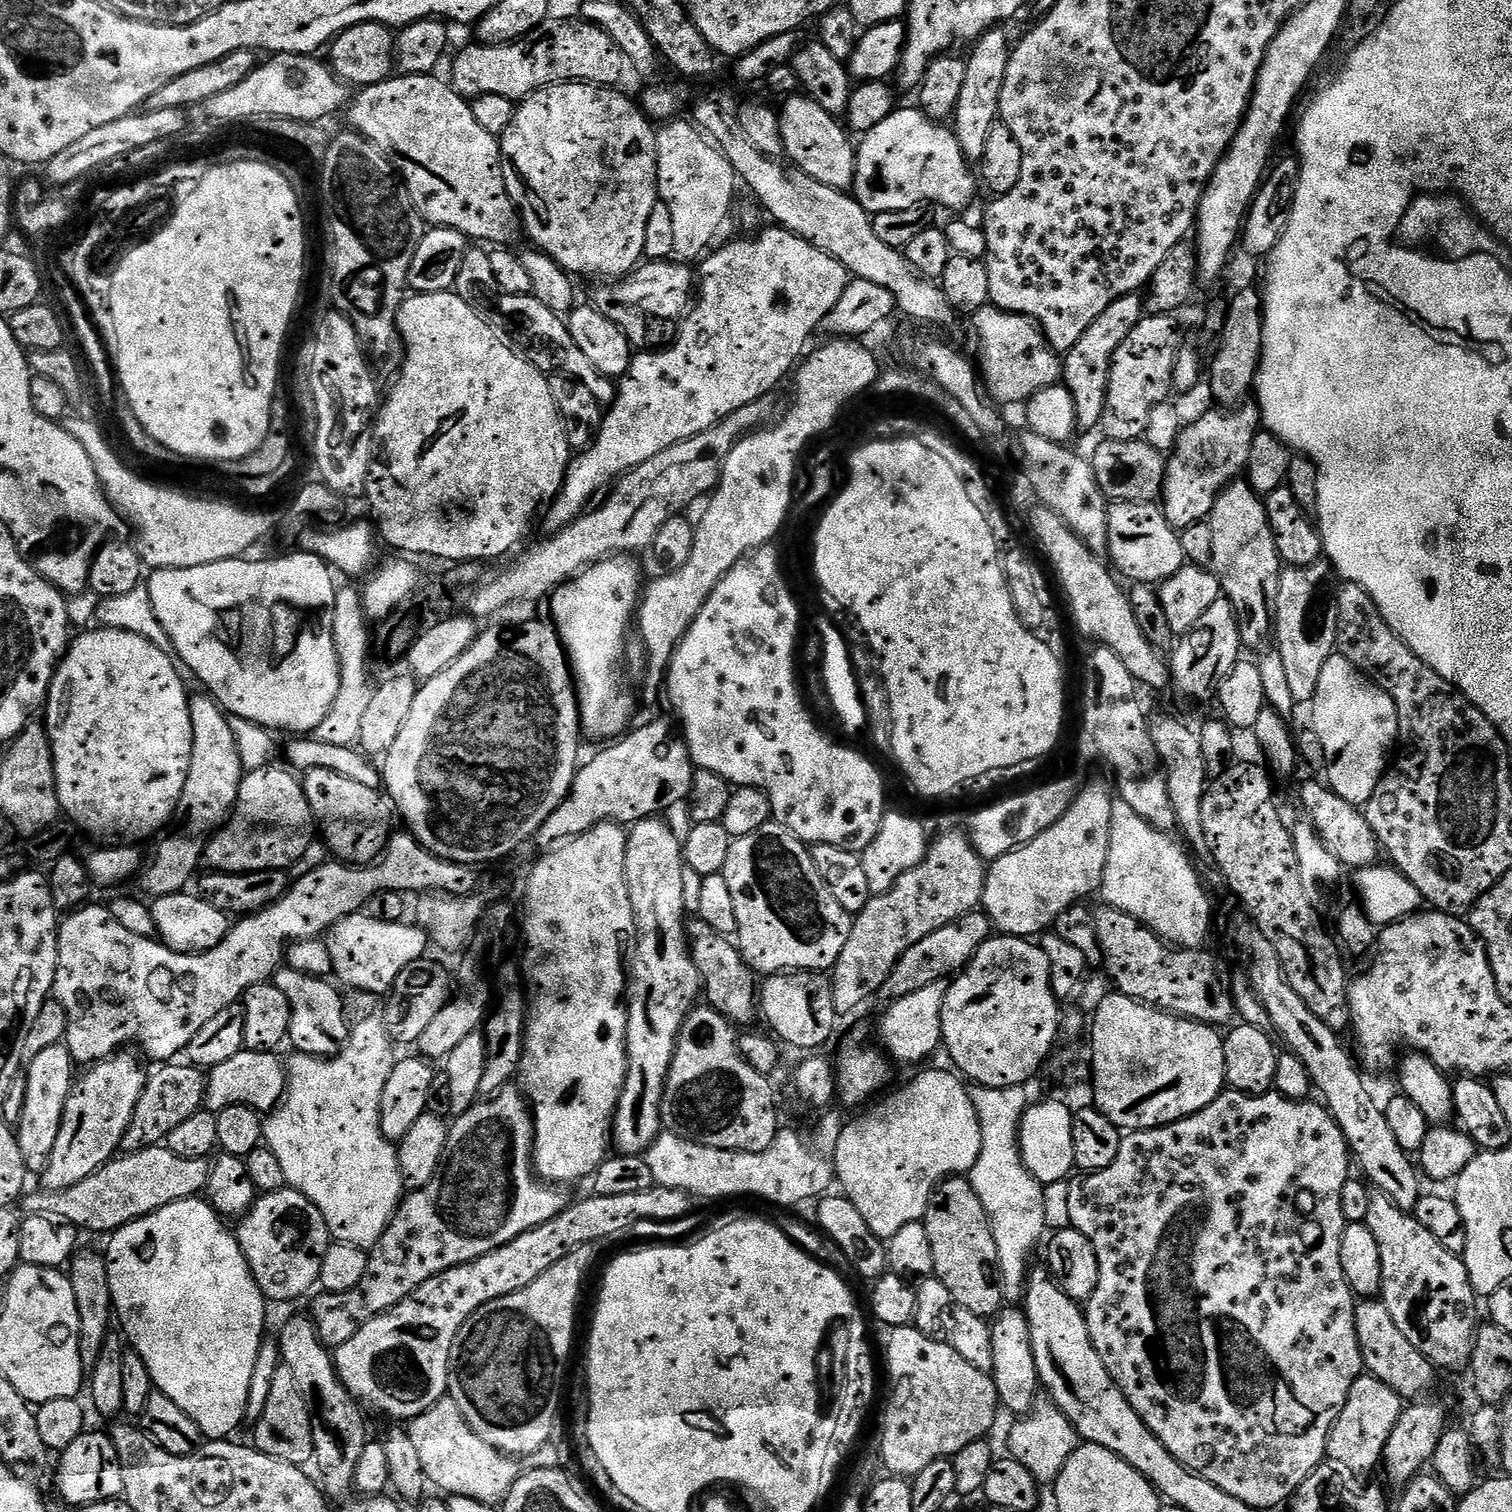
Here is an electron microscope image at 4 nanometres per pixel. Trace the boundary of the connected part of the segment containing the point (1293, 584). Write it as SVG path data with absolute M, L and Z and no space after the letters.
M1321 558L1305 568L1288 566L1280 573L1280 593L1276 607L1275 639L1280 639L1278 651L1286 666L1286 678L1297 702L1311 701L1318 690L1322 666L1337 651L1342 596L1336 593L1338 573L1327 559Z

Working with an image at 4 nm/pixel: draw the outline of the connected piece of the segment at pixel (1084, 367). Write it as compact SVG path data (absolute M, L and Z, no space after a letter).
M1139 295L1118 298L1118 302L1110 302L1110 306L1106 306L1106 310L1102 310L1102 314L1098 314L1090 326L1086 326L1086 334L1074 342L1072 349L1063 353L1062 383L1074 398L1076 426L1081 433L1095 433L1099 429L1102 410L1106 406L1114 350L1122 346L1122 342L1130 335L1130 330L1134 330L1134 326L1138 326L1145 315L1145 301Z

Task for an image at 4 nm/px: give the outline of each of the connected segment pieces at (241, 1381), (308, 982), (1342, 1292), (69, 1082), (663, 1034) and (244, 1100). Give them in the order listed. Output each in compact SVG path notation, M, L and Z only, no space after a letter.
M193 1198L191 1200L179 1200L174 1202L170 1206L162 1206L156 1212L151 1212L146 1214L142 1218L138 1218L134 1222L129 1224L124 1224L120 1228L117 1228L115 1232L111 1233L110 1239L112 1240L106 1247L106 1259L108 1261L108 1273L110 1274L110 1294L112 1295L112 1307L114 1309L115 1319L118 1321L118 1324L121 1324L124 1329L122 1329L123 1335L126 1337L127 1343L130 1345L131 1351L137 1352L138 1355L142 1358L142 1362L146 1362L146 1370L150 1374L152 1383L154 1385L155 1391L166 1394L166 1398L170 1398L170 1402L175 1402L178 1405L178 1410L182 1410L192 1421L195 1422L202 1430L202 1434L209 1440L222 1440L228 1437L231 1437L233 1434L232 1431L239 1426L240 1423L245 1423L246 1413L248 1410L248 1399L250 1398L250 1386L252 1385L252 1379L254 1378L254 1366L258 1362L258 1354L262 1345L265 1343L266 1337L264 1337L264 1319L268 1316L269 1305L266 1303L266 1297L264 1291L258 1286L258 1282L254 1278L254 1274L250 1266L248 1265L248 1259L244 1257L242 1250L240 1249L240 1243L236 1240L235 1231L231 1227L227 1228L224 1224L225 1221L222 1219L219 1212L208 1203L207 1199L204 1198Z
M282 966L277 969L272 983L286 994L291 1004L291 1030L289 1043L310 1056L336 1056L344 1048L350 1035L350 1024L346 1022L344 1002L329 979L302 974L296 968Z
M1225 1090L1220 1093L1219 1098L1210 1102L1210 1106L1198 1110L1192 1116L1175 1120L1173 1124L1163 1124L1161 1128L1143 1128L1141 1132L1129 1131L1121 1139L1118 1158L1114 1158L1114 1162L1110 1162L1110 1166L1106 1166L1101 1172L1085 1175L1083 1177L1084 1185L1078 1188L1078 1191L1070 1198L1072 1227L1078 1229L1082 1234L1086 1234L1086 1238L1094 1246L1098 1258L1100 1281L1094 1294L1086 1302L1086 1315L1090 1338L1094 1342L1110 1378L1114 1378L1114 1382L1122 1390L1122 1394L1128 1399L1130 1406L1134 1406L1134 1410L1142 1418L1142 1422L1146 1422L1146 1426L1155 1434L1158 1442L1162 1442L1162 1446L1166 1446L1166 1450L1170 1450L1170 1454L1174 1454L1174 1458L1178 1462L1182 1462L1189 1470L1206 1478L1206 1482L1214 1482L1214 1486L1218 1486L1218 1490L1226 1490L1226 1494L1238 1498L1238 1502L1246 1502L1246 1506L1254 1506L1258 1510L1276 1508L1279 1504L1287 1505L1302 1486L1302 1482L1306 1482L1306 1478L1310 1478L1310 1474L1314 1474L1314 1470L1320 1464L1325 1463L1330 1430L1334 1426L1334 1422L1338 1422L1338 1418L1350 1398L1350 1386L1354 1386L1354 1382L1365 1371L1356 1329L1358 1300L1342 1270L1342 1234L1346 1227L1342 1214L1342 1186L1346 1186L1346 1182L1350 1179L1350 1172L1348 1172L1350 1149L1348 1140L1342 1134L1336 1119L1328 1112L1327 1107L1320 1102L1312 1103L1311 1099L1287 1100L1275 1090L1265 1092L1263 1096L1250 1096L1246 1092Z
M64 1042L46 1046L46 1050L42 1050L42 1054L31 1057L27 1065L26 1075L23 1077L26 1094L22 1102L20 1122L15 1125L14 1131L18 1146L22 1150L24 1165L28 1167L29 1173L43 1173L50 1162L50 1154L54 1154L54 1142L58 1142L62 1114L66 1110L66 1102L74 1083L72 1068L74 1069L74 1061L67 1043Z
M649 818L647 820L638 820L631 825L628 832L628 850L626 854L626 878L628 879L628 889L630 890L630 902L634 910L634 918L636 919L636 931L634 941L636 940L636 976L634 972L634 992L636 988L636 997L631 997L630 1011L628 1014L628 1078L624 1083L624 1093L620 1098L620 1105L616 1110L616 1119L614 1121L613 1139L614 1148L617 1153L625 1156L639 1156L647 1153L652 1145L660 1140L662 1130L660 1127L664 1124L664 1116L660 1111L664 1108L664 1096L666 1100L666 1089L668 1088L668 1078L672 1074L672 1061L676 1059L676 1049L681 1043L682 1035L680 1031L685 1031L686 1025L689 1023L694 1009L698 1002L696 999L702 996L702 979L700 970L696 965L696 958L693 955L688 929L686 927L686 919L684 920L684 907L688 904L688 884L684 881L684 872L686 873L686 861L684 859L684 845L681 837L676 837L676 832L670 825L664 821L664 818Z
M249 1052L234 1054L227 1062L214 1066L206 1076L204 1085L204 1108L218 1113L226 1106L245 1104L255 1112L267 1114L284 1098L286 1083L286 1064L279 1060L276 1052Z

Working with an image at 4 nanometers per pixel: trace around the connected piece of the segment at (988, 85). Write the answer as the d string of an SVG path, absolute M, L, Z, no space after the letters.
M1003 27L989 28L971 45L972 53L966 56L966 79L962 86L962 95L954 113L954 131L958 146L962 146L964 156L970 162L979 162L986 150L986 141L990 130L1000 120L1000 99L1002 82L1006 82L1006 66L1010 66L1013 37L1004 33Z

